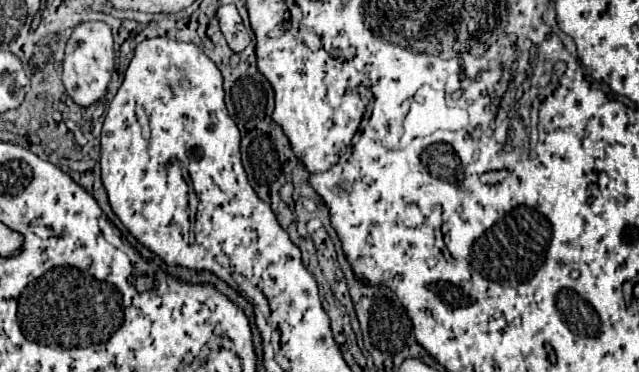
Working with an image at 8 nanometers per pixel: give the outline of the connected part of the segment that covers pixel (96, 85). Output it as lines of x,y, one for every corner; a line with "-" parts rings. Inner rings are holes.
102,21
80,23
66,45
64,87
66,93
81,107
88,107
104,97
115,65
114,39
110,27

